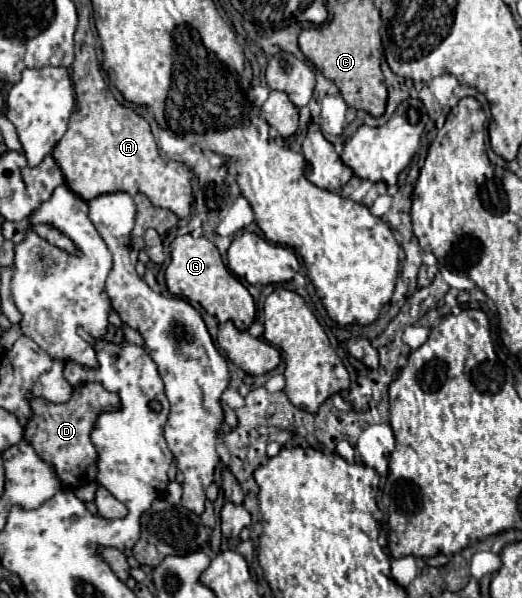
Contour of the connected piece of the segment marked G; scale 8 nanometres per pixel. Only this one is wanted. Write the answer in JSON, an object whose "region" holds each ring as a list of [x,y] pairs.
{"region":[[[193,230],[187,235],[177,236],[171,242],[171,262],[165,270],[167,288],[175,296],[199,302],[207,314],[219,320],[219,324],[231,320],[239,330],[247,330],[255,320],[255,302],[249,290],[231,272],[227,272],[227,266],[216,245],[203,234],[204,231]]]}

